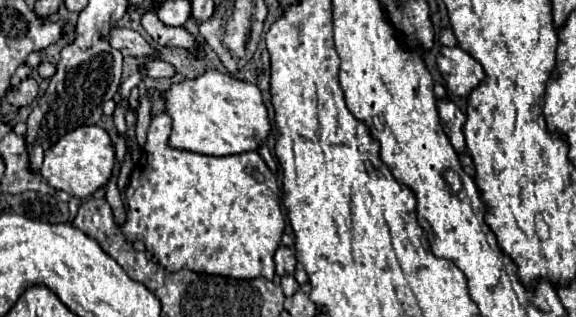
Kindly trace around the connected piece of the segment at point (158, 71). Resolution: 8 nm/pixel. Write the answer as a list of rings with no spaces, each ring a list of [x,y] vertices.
[[[148,61],[142,67],[142,71],[148,77],[154,77],[154,79],[158,79],[158,77],[174,77],[174,73],[176,73],[174,65],[172,63],[166,63],[166,61]]]

